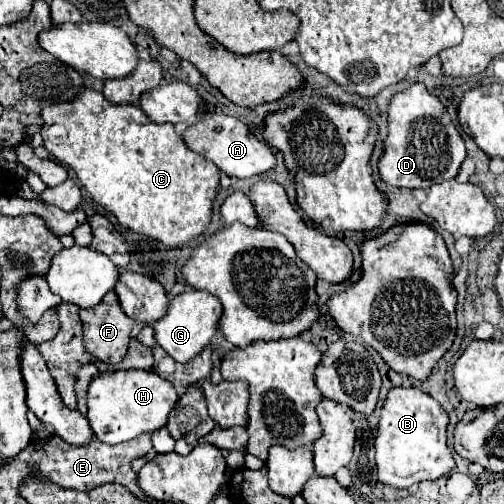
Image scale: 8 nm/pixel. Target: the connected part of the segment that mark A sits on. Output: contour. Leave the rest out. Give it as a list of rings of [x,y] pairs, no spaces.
[[[205,114],[205,118],[197,122],[197,126],[189,126],[183,132],[183,140],[193,152],[199,152],[201,156],[209,158],[227,176],[247,178],[263,174],[275,166],[275,152],[265,142],[257,140],[245,122],[227,114]]]

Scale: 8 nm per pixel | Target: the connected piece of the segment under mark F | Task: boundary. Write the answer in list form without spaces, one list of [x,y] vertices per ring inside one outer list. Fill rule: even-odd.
[[[105,294],[93,310],[81,310],[79,316],[83,322],[85,350],[93,354],[93,360],[117,366],[127,352],[129,332],[133,328],[133,318],[121,310],[117,294]]]

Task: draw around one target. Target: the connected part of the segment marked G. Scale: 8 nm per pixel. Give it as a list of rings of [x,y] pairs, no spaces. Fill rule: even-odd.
[[[187,290],[169,300],[169,310],[165,318],[159,318],[153,324],[157,344],[177,362],[189,362],[205,346],[209,346],[211,336],[217,332],[217,322],[221,318],[221,302],[207,290]]]

